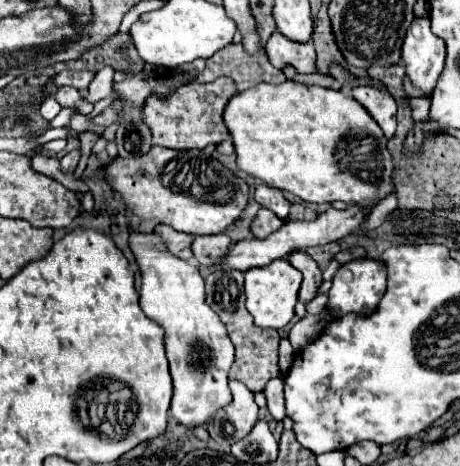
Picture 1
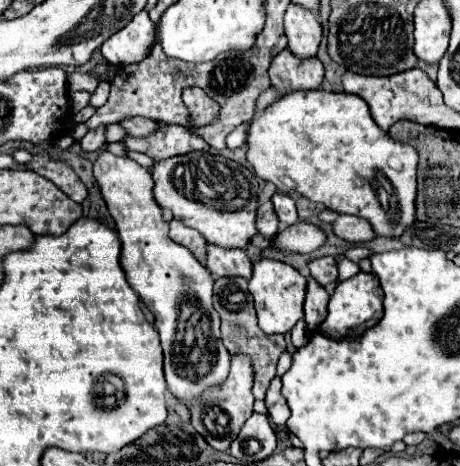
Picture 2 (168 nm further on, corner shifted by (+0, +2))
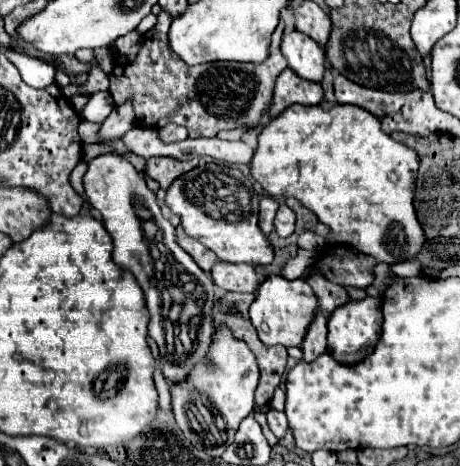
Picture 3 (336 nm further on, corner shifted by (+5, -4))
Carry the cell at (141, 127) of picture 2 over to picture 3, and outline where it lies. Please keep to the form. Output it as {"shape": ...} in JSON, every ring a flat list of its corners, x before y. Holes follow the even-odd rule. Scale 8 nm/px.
{"shape":[[167,124,165,128,159,130,159,134,165,142,175,142,175,140,185,140,187,138,187,130,177,126,177,124]]}

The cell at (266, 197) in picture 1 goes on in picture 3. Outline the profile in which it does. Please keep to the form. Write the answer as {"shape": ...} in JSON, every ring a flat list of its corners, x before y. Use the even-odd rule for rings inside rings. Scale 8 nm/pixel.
{"shape":[[279,206,275,216,275,230,281,238,287,238,295,232,295,212,289,206]]}

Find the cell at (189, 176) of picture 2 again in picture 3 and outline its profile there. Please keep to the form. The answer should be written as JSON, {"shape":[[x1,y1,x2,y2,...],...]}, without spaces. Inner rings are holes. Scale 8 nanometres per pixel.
{"shape":[[201,162,195,170,183,174,171,184,165,204,181,216,181,224,187,234,211,248,223,262,247,262,263,266,273,262,273,248,257,224,259,198,253,190,253,182,235,166]]}

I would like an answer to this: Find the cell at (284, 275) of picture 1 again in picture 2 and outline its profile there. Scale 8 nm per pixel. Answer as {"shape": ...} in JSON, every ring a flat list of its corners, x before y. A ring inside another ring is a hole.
{"shape":[[268,258,258,260,254,264,248,290,254,296,258,324,266,334,286,334,304,316,302,304,304,304,304,294,306,294,306,278,290,264,284,264,280,260,268,260]]}

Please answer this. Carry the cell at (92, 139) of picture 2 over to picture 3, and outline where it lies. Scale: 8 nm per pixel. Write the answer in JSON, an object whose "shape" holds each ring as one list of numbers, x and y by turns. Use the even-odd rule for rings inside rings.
{"shape":[[125,102,123,106,113,108,113,112,103,122,99,136,101,136,103,142,109,142,109,140,115,140,115,138,121,138,133,126,135,126,135,112,133,112,131,102]]}

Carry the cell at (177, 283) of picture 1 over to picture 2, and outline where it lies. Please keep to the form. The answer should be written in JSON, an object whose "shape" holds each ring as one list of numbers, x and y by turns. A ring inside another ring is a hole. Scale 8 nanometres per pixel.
{"shape":[[104,150,94,162,94,176,122,240,120,264,126,278,144,300,146,308,154,314,154,326,164,348,168,390,180,402,192,402,200,398,206,388,220,386,230,370,230,354,220,336,220,318,212,308,214,278,188,248,168,238,168,222,164,222,162,210,156,206,152,196,154,180,146,168,138,166,128,156,114,156],[184,304,196,306,202,316,180,320]]}

